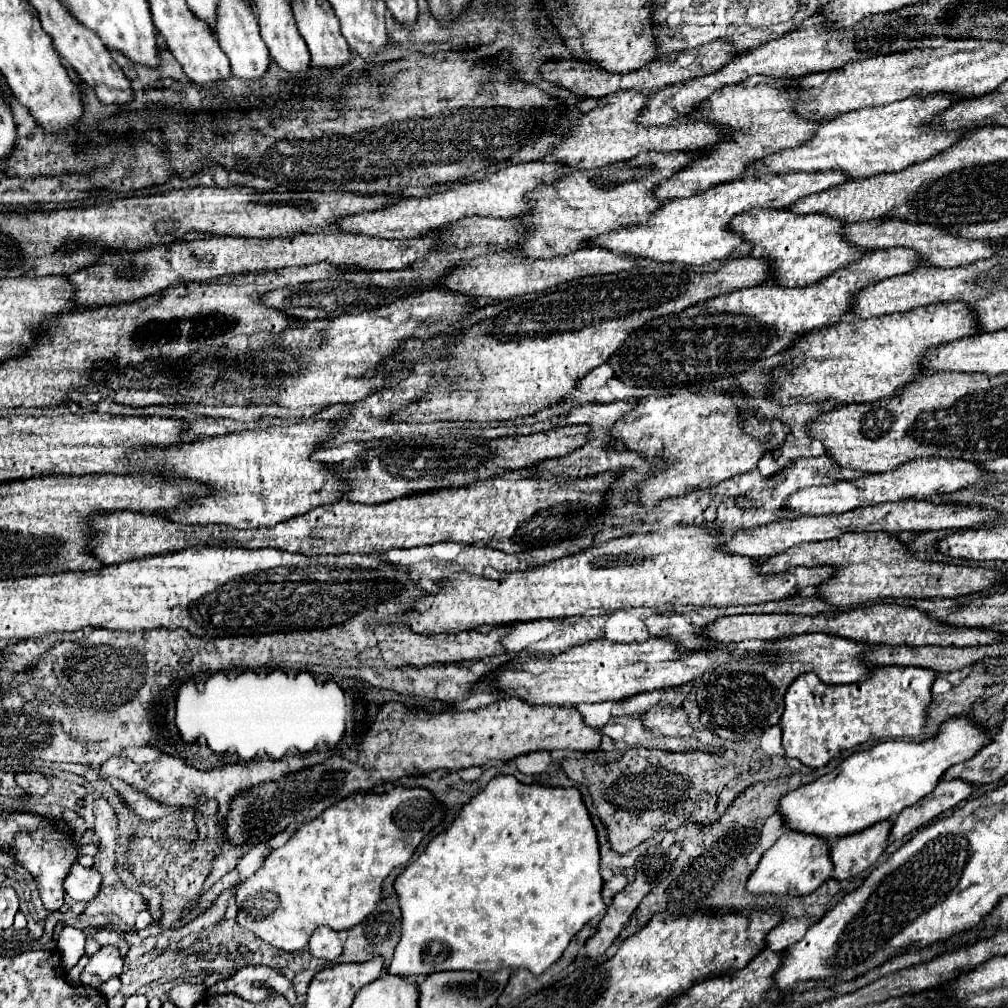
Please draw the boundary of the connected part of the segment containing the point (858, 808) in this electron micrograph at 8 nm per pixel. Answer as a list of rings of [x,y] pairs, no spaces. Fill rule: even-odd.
[[[955,718],[941,726],[935,740],[929,742],[881,742],[869,750],[861,750],[843,760],[833,772],[781,796],[777,812],[783,816],[785,828],[837,840],[863,832],[865,828],[895,818],[903,808],[925,798],[939,782],[943,772],[959,762],[975,756],[989,742],[989,736],[971,720]]]

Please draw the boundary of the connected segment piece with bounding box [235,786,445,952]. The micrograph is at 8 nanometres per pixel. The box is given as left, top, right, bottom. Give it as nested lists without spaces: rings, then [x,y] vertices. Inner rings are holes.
[[[395,786],[385,794],[355,794],[341,800],[315,820],[303,824],[285,846],[275,848],[265,858],[263,866],[243,884],[239,884],[235,894],[239,906],[237,922],[253,930],[261,940],[285,952],[303,950],[319,926],[349,930],[361,924],[377,908],[379,900],[383,900],[381,884],[389,872],[401,864],[407,864],[421,840],[435,826],[439,826],[443,818],[445,806],[425,788]]]

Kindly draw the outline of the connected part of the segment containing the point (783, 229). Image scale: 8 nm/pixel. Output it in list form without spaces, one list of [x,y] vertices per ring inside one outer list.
[[[753,208],[735,216],[731,224],[749,244],[767,252],[765,256],[773,262],[775,280],[781,286],[815,284],[831,276],[831,272],[847,268],[847,264],[857,262],[869,252],[847,242],[843,236],[845,222],[827,214],[795,214],[785,208]]]

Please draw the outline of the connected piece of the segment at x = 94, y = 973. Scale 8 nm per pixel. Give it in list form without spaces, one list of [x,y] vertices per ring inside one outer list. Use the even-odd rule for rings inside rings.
[[[105,946],[91,956],[87,968],[81,974],[81,982],[99,988],[105,980],[119,976],[123,970],[123,958],[115,946]]]

